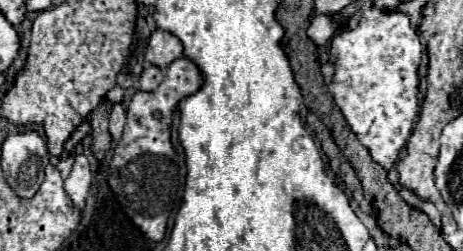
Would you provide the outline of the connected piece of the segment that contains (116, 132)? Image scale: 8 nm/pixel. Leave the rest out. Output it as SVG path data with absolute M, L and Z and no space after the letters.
M114 104L112 112L110 112L110 134L112 138L118 142L122 136L122 128L126 124L126 112L122 108L122 104Z

